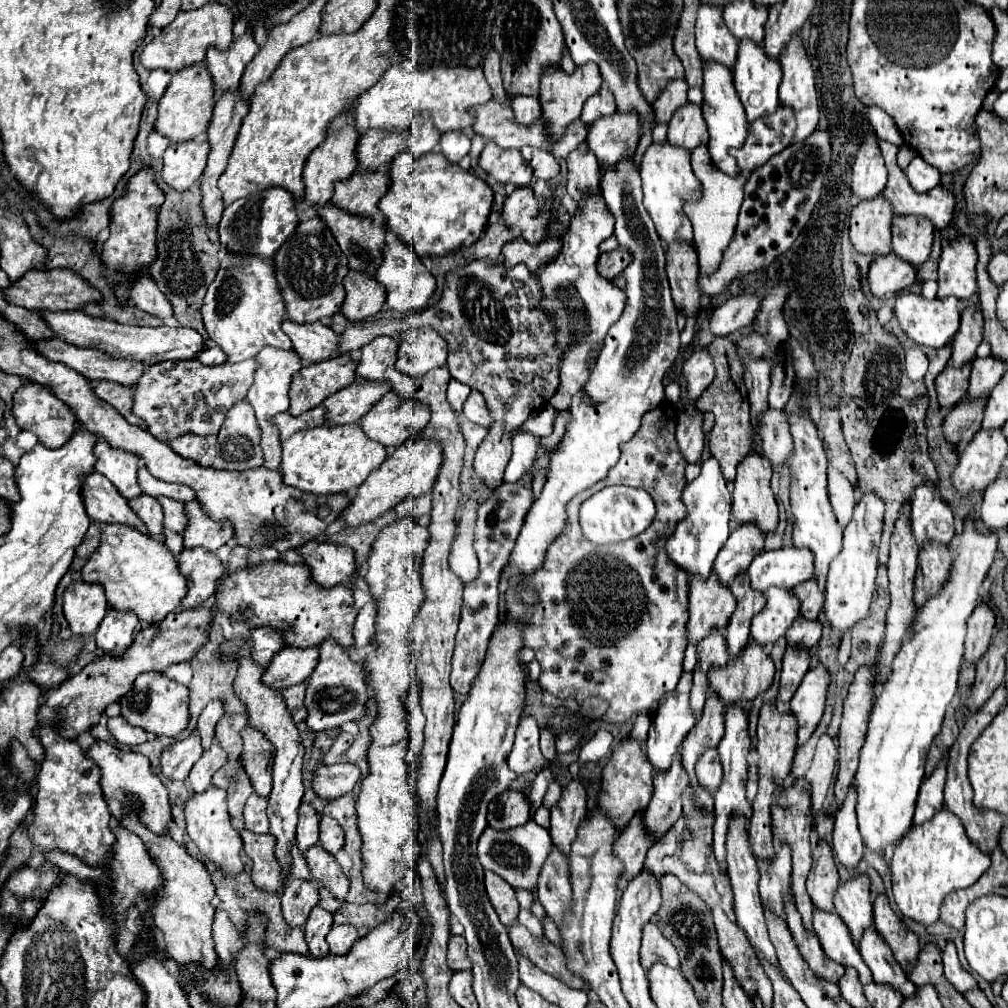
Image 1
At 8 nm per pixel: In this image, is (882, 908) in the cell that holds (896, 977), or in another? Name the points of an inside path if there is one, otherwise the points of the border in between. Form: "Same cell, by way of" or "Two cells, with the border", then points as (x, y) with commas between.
Two cells, with the border (873, 924), (875, 930), (886, 940), (887, 946), (890, 946), (895, 962), (898, 962), (899, 966), (902, 966), (902, 969), (906, 971)

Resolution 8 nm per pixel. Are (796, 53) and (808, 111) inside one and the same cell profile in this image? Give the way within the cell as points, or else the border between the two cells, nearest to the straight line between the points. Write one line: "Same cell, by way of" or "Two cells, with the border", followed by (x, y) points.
Same cell, by way of (813, 107)

